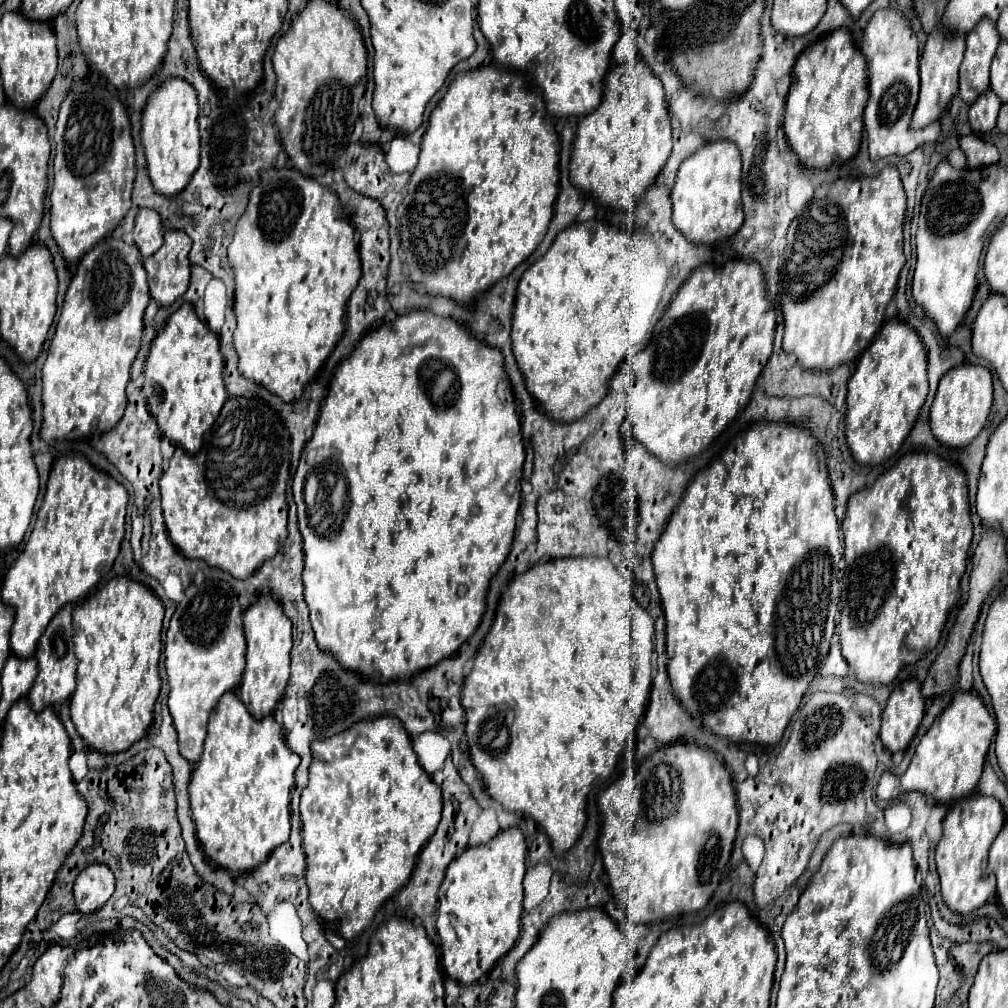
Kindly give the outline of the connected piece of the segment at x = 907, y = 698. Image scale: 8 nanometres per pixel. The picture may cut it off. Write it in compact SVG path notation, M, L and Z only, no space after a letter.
M906 680L898 688L894 688L882 712L880 728L880 740L890 754L904 752L908 748L922 722L924 708L926 702L916 680Z

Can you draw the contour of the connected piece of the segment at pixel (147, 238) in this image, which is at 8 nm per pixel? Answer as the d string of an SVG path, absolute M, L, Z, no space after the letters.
M140 210L136 216L136 226L134 226L134 244L140 250L142 260L150 258L160 246L162 246L162 220L158 216L158 212L154 210Z

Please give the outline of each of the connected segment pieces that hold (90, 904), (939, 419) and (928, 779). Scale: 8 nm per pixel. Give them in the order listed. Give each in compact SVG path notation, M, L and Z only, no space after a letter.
M92 864L84 868L74 882L76 910L80 914L100 910L110 900L112 894L114 894L114 876L110 868L102 864Z
M960 364L944 374L940 380L932 410L930 410L930 428L934 438L940 444L950 448L964 448L968 446L986 424L992 406L992 374L984 366Z
M958 692L952 704L936 718L936 722L920 740L908 770L900 778L890 772L882 772L876 786L876 796L884 802L890 802L904 792L922 792L932 796L936 804L944 806L972 796L982 776L984 758L994 734L996 720L990 716L982 698L976 692Z

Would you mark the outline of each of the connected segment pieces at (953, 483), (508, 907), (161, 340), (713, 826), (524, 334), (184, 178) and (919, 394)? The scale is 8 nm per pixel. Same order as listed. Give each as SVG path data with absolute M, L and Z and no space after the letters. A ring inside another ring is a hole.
M910 451L886 470L872 488L850 496L842 530L846 560L840 586L842 618L838 624L842 656L860 682L890 684L900 668L918 662L938 644L948 612L960 600L960 580L966 572L972 540L966 474L934 452Z
M508 828L488 844L468 848L450 862L438 890L436 912L442 968L448 978L464 986L474 984L512 950L520 934L524 872L526 840L520 828Z
M182 304L160 330L150 346L146 360L144 396L148 408L158 422L160 432L186 452L196 454L202 446L204 432L214 424L228 394L222 380L224 358L220 354L220 340L208 324L204 324L192 304Z
M672 744L666 746L662 762L672 768L670 772L674 772L674 776L648 776L646 782L638 782L636 776L622 776L598 796L598 806L604 816L604 826L598 838L600 854L610 888L632 924L650 924L666 916L702 910L722 880L738 828L732 778L714 752L698 744ZM712 836L718 840L718 854L708 852L708 840Z
M598 220L574 222L562 230L550 250L522 274L512 318L512 354L528 392L544 408L546 416L554 422L574 422L606 396L608 382L620 362L648 342L666 280L666 264L650 234L634 232L628 236Z
M170 78L150 96L142 112L142 144L154 190L162 196L178 196L200 164L198 102L186 80Z
M888 320L874 342L862 352L846 396L846 444L860 464L880 464L890 458L910 434L928 394L926 348L920 336L900 320Z

